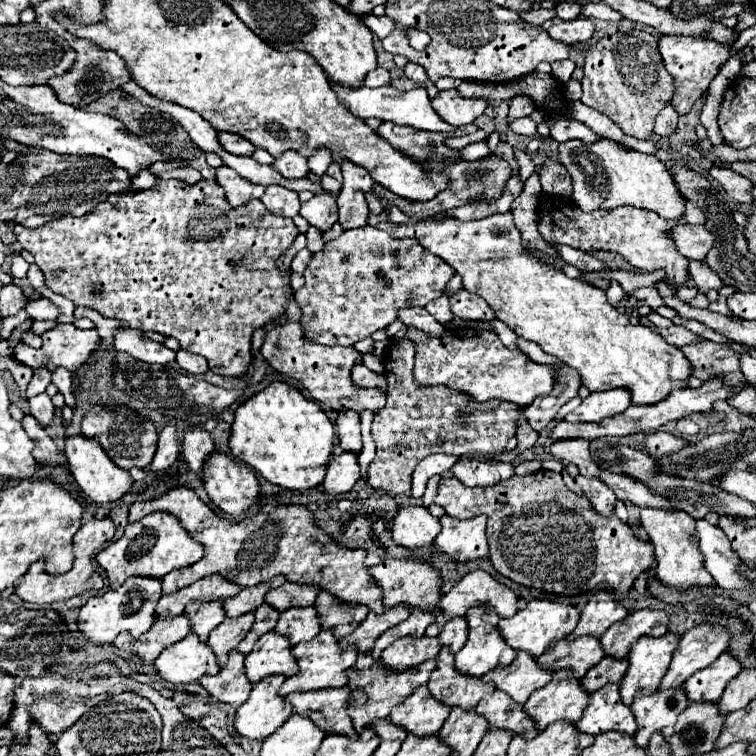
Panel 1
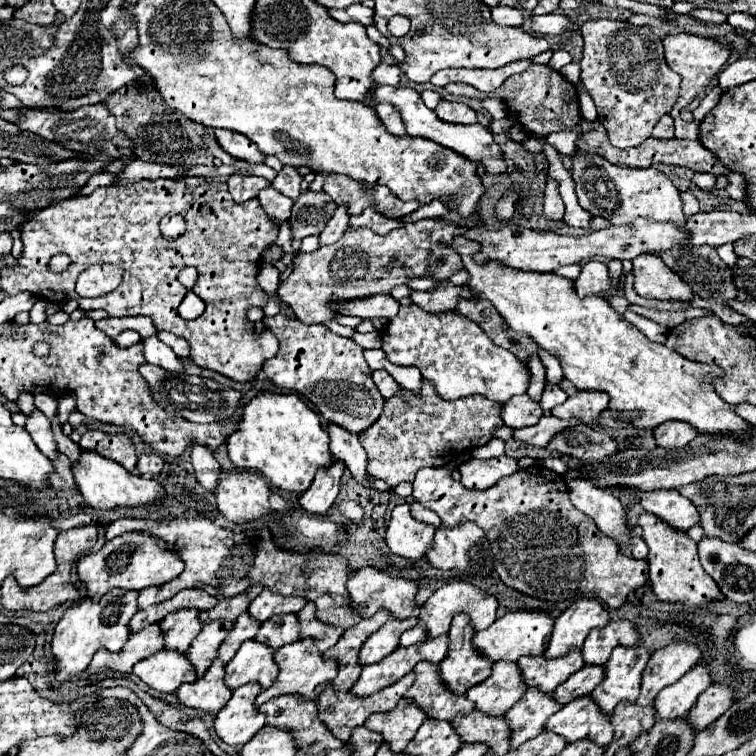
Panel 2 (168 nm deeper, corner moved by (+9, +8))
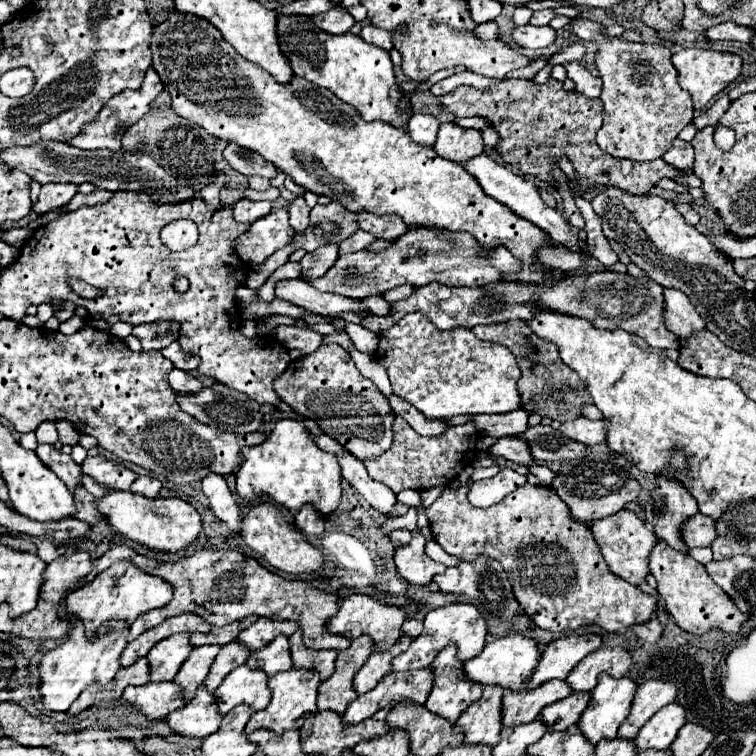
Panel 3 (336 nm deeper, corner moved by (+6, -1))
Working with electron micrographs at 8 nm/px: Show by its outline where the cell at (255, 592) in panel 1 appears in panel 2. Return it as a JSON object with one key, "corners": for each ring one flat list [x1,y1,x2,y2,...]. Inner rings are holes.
{"corners":[[254,585,254,587,250,587,248,591,244,591,244,593,236,595,236,597,232,597,232,599,220,601,214,609,198,613,198,619,200,619,202,623,216,621,216,619,230,619,230,621,236,621,242,613,248,611,248,605,258,597,260,591,262,591,262,585]]}

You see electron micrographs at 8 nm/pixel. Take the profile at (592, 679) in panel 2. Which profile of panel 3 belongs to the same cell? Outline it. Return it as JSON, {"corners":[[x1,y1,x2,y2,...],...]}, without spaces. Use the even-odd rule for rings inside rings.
{"corners":[[571,692,567,698,559,700,559,704,545,706,541,712,541,718,549,724,549,730,565,730,571,724,579,722,581,712,589,704,591,694,587,692]]}

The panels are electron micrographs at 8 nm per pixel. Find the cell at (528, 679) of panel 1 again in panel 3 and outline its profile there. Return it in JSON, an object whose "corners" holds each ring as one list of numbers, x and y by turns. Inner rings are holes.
{"corners":[[489,684,483,688,483,696,473,702,455,722,463,734,465,744,497,744,501,734,501,698,503,688]]}

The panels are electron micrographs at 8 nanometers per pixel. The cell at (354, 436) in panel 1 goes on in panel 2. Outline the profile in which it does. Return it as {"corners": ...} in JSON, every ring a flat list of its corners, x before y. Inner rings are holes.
{"corners":[[328,425,326,433,330,437,330,451,334,459,342,461,360,485,372,487,372,481,368,481,368,471,366,471,368,457,364,447,358,441,358,435,352,435,338,425]]}

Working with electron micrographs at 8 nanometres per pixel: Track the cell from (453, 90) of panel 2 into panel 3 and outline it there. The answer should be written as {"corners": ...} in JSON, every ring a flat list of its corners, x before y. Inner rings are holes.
{"corners":[[549,78,545,84,535,84,533,80,501,80,499,88,489,88,479,92,471,86,459,86,453,92,439,98,439,102,453,112,457,118,463,116,481,116,487,118,493,128,499,132,501,142,495,146,501,158,515,166,523,174,531,174,547,184,553,184,549,168,561,156,567,156,573,162,575,178,579,188,573,192,583,194,591,184,619,186,633,194,647,194,663,176,677,178,689,176,693,170,681,172,671,168,663,158,651,162,633,162,617,160,603,152,597,142,597,130,603,124,603,104,599,98,587,98,579,92,567,92,561,82]]}

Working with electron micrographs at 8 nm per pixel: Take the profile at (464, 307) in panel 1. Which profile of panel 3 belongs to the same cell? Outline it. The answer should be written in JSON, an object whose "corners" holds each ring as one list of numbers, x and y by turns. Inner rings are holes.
{"corners":[[507,320,499,324,485,324,485,326,475,326,471,332,487,342,501,344,509,348,521,368,521,378,519,378,519,394,521,394,521,408,527,412,537,412,539,416,549,416,553,420,569,420,577,418,581,414,581,404,591,402,589,396,585,396,585,386,581,380,577,380,577,374,563,364,559,358,557,346,555,344,545,344,539,336,531,332,527,322,523,320]]}

